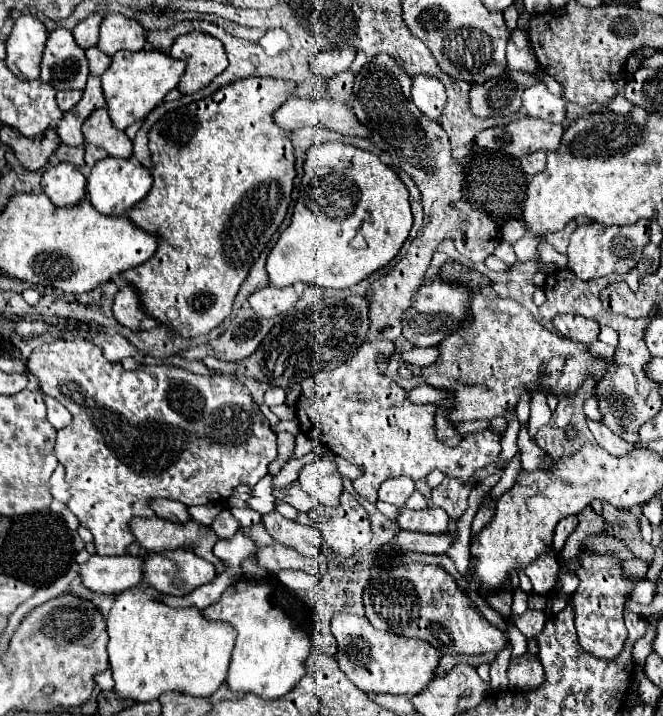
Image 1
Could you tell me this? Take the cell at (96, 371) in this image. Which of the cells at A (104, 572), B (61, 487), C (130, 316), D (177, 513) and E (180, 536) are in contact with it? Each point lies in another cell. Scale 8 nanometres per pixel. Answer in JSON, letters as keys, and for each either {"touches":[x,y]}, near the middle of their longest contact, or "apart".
{"A":{"touches":[111,555]},"B":{"touches":[66,481]},"C":"apart","D":{"touches":[165,498]},"E":{"touches":[131,518]}}

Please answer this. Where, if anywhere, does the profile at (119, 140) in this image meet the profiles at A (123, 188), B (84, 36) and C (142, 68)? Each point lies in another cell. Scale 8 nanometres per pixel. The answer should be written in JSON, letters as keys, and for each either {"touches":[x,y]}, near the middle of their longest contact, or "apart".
{"A":{"touches":[118,157]},"B":"apart","C":{"touches":[111,120]}}

